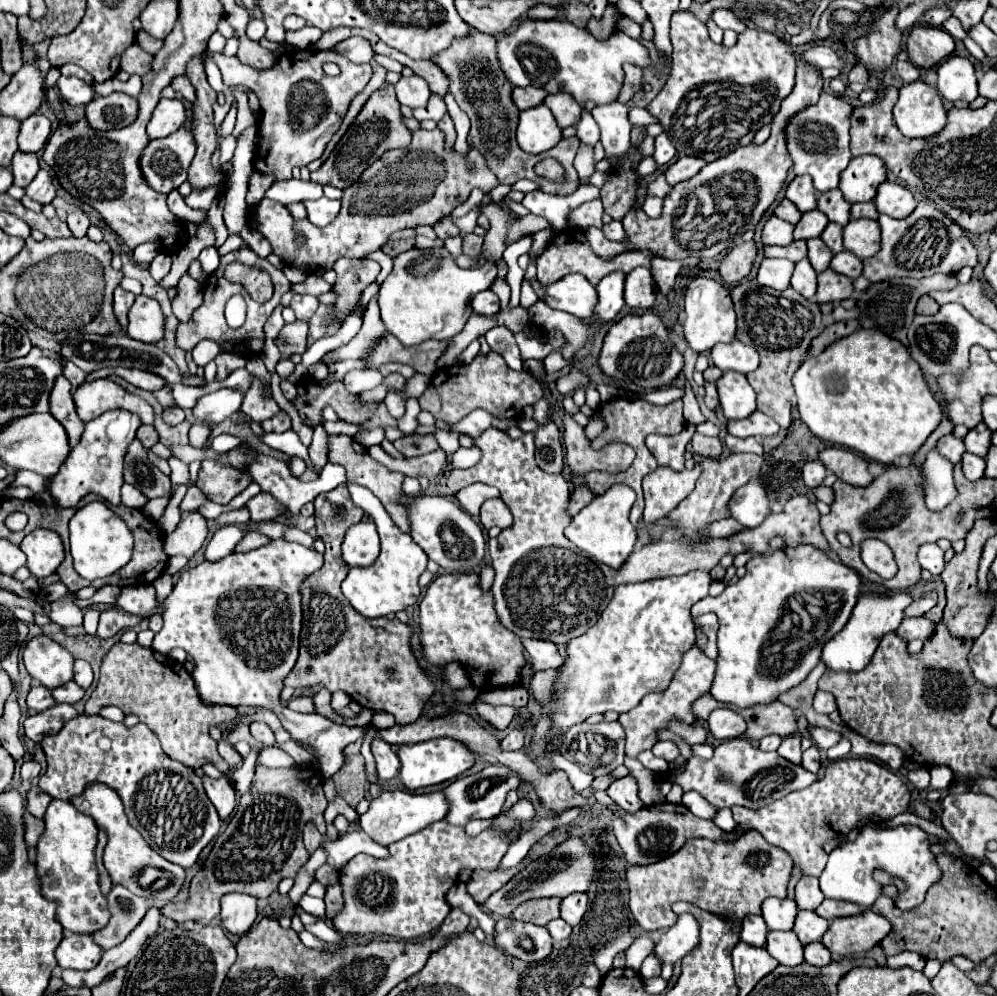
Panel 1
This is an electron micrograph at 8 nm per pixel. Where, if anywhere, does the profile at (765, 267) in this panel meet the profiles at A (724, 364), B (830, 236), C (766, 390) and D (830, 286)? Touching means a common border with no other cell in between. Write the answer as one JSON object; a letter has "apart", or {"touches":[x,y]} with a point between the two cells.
{"A":"apart","B":"apart","C":{"touches":[770,286]},"D":"apart"}

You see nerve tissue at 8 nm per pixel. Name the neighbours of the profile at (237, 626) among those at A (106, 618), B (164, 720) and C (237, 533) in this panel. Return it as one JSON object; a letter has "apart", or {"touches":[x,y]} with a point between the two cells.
{"A":{"touches":[129,612]},"B":{"touches":[197,687]},"C":{"touches":[220,558]}}

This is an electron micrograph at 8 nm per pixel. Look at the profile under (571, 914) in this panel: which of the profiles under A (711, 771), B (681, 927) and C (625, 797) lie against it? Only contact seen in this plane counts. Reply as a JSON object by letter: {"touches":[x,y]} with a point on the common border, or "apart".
{"A":"apart","B":"apart","C":"apart"}

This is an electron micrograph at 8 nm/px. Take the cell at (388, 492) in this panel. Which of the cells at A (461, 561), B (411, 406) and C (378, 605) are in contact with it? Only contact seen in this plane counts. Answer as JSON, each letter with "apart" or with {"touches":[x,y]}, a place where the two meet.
{"A":{"touches":[408,517]},"B":"apart","C":{"touches":[381,504]}}

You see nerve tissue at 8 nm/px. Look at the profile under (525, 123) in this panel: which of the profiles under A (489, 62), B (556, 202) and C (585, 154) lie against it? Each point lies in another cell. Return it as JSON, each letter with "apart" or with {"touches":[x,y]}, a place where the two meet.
{"A":{"touches":[522,148]},"B":"apart","C":"apart"}

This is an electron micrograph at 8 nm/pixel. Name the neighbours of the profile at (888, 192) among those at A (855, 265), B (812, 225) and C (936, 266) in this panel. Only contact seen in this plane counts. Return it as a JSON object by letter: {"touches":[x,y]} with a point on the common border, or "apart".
{"A":"apart","B":"apart","C":{"touches":[899,218]}}

